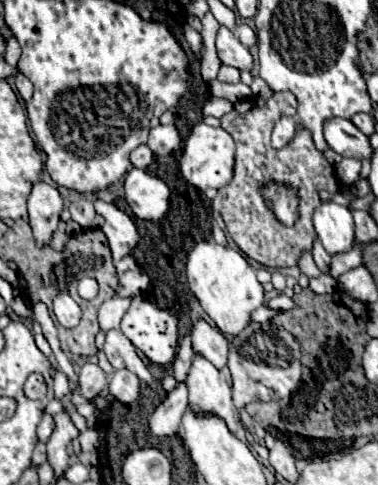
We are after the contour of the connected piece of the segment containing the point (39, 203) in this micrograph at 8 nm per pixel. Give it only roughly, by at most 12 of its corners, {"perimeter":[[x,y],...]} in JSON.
{"perimeter":[[37,182],[27,208],[37,244],[49,244],[63,210],[59,190]]}

